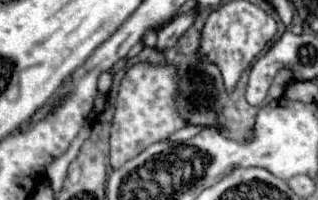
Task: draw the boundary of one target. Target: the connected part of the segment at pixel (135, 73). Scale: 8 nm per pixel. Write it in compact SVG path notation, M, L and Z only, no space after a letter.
M133 66L121 80L115 118L111 126L111 166L121 168L125 162L133 160L153 142L167 138L171 132L185 126L185 120L175 112L175 92L177 76L173 66Z

